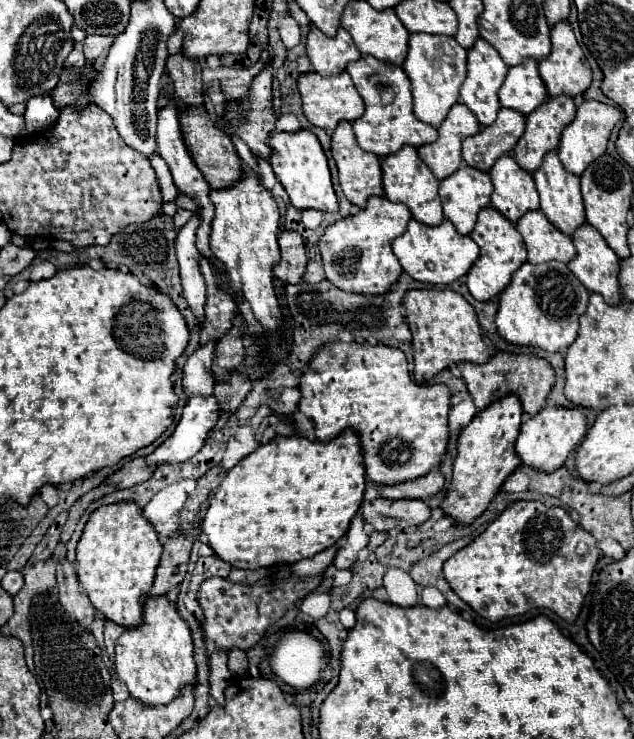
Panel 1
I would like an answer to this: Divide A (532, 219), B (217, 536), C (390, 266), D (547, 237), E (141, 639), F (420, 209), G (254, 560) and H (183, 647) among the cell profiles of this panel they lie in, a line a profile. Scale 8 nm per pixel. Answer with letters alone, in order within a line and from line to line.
A D
B G
C
E H
F

